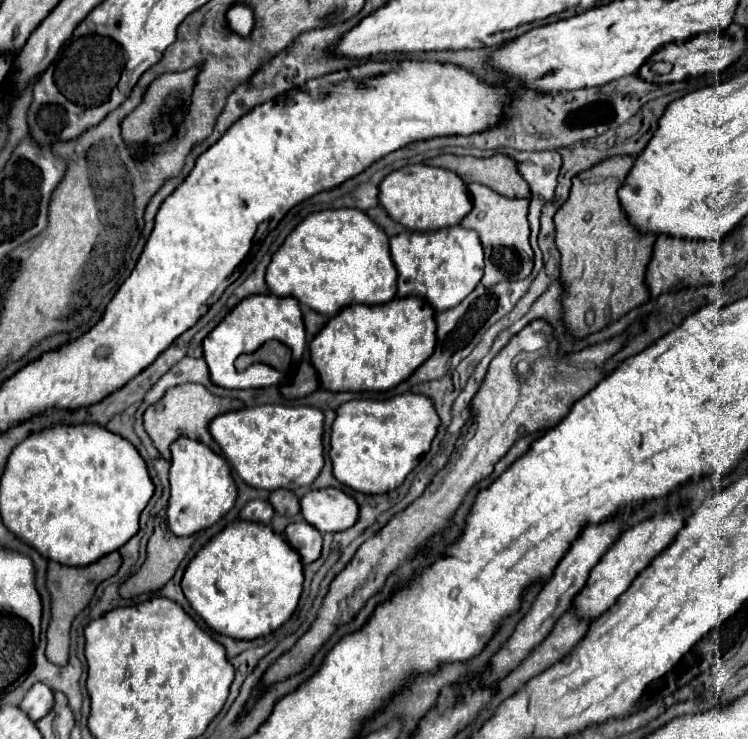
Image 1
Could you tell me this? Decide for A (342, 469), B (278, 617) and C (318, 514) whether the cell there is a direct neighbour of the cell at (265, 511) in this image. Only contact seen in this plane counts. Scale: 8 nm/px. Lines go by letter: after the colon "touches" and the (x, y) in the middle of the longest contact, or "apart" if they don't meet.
A: apart
B: touches (254, 521)
C: apart

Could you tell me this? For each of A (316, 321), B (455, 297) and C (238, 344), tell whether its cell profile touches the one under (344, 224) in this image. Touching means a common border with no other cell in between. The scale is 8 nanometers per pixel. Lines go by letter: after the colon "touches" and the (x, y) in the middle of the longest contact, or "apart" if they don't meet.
A: touches (319, 312)
B: touches (395, 266)
C: touches (285, 296)

